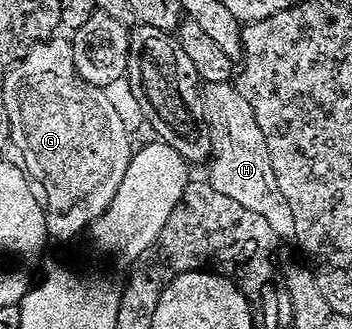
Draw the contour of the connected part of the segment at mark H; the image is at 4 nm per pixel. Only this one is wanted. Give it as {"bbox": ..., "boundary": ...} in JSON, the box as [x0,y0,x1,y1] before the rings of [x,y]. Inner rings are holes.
{"bbox":[202,82,295,239],"boundary":[[[212,82],[202,87],[203,115],[207,123],[208,137],[211,139],[212,156],[209,160],[209,185],[222,195],[237,200],[242,207],[255,211],[274,228],[277,238],[288,239],[295,236],[294,215],[278,187],[270,151],[265,136],[254,116],[248,99],[236,89],[233,82]]]}

